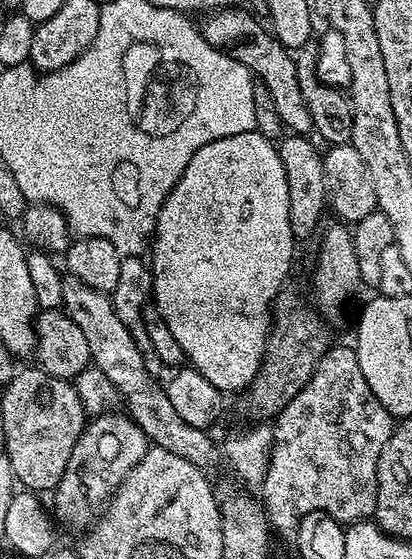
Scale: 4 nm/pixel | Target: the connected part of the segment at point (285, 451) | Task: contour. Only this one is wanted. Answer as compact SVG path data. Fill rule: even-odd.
M335 344L325 352L323 359L317 364L309 384L305 384L305 388L301 388L301 392L297 392L297 396L293 396L293 400L289 400L289 404L285 404L283 411L274 419L273 429L275 442L271 446L271 459L267 465L267 474L263 478L261 487L261 505L267 512L268 523L274 529L276 526L281 533L294 535L298 531L299 521L309 512L317 512L318 510L323 510L329 516L333 516L340 524L362 522L374 515L377 508L377 488L379 487L377 484L377 460L381 456L381 448L385 448L391 435L393 419L390 412L381 404L381 400L377 400L377 396L373 396L373 388L369 388L365 375L361 372L361 364L357 364L355 351L350 345L338 346Z

